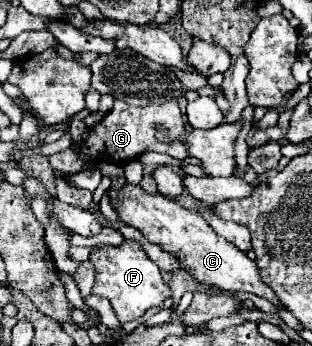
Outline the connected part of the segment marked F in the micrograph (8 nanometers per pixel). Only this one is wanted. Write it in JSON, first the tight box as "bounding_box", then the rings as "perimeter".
{"bounding_box":[90,239,170,323],"perimeter":[[[124,239],[124,243],[118,247],[106,245],[100,251],[94,251],[90,259],[94,261],[96,267],[96,281],[92,287],[92,295],[106,297],[112,303],[120,323],[138,319],[146,309],[162,305],[162,301],[170,295],[170,287],[162,281],[158,265],[150,261],[142,245],[134,239]]]}

